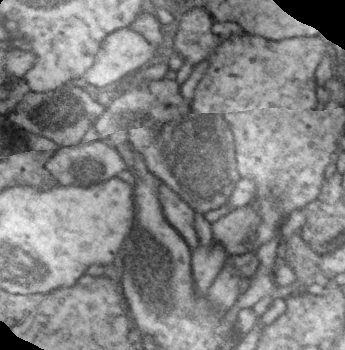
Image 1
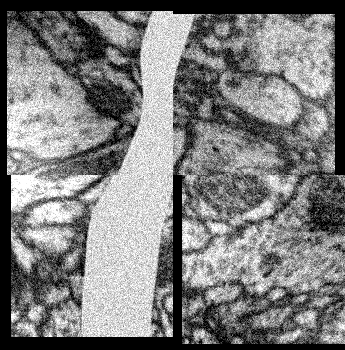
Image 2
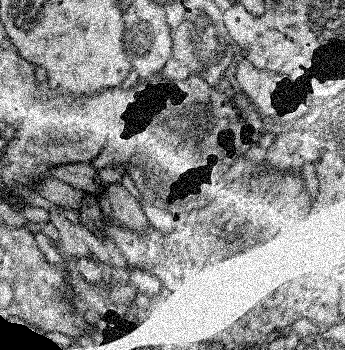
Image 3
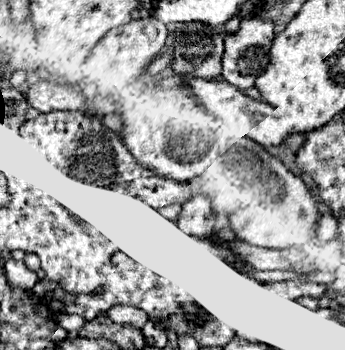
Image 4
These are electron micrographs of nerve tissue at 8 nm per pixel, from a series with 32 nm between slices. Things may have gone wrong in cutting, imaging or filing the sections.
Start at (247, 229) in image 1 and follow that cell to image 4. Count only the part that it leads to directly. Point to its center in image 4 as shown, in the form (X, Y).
(195, 219)

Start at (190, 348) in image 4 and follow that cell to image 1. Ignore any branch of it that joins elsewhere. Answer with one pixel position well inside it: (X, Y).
(285, 275)

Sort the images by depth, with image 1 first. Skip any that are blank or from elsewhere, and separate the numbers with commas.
1, 3, 2, 4

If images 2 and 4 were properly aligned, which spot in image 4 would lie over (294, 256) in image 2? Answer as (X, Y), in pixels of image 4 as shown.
(101, 251)

